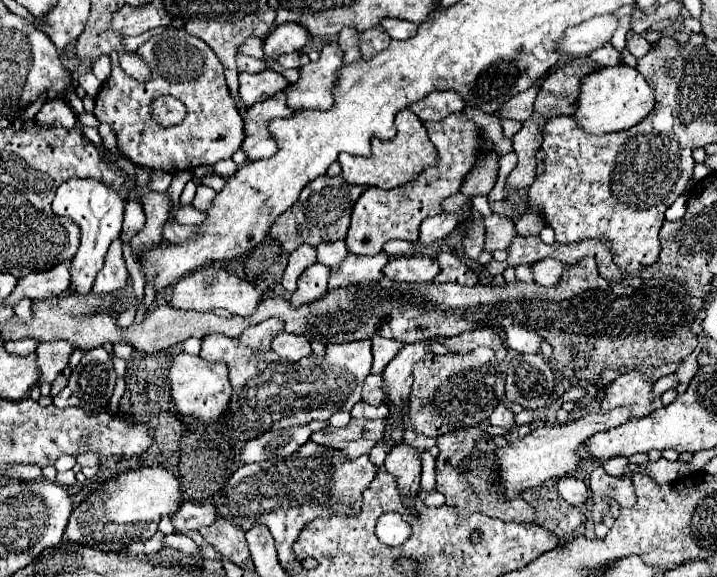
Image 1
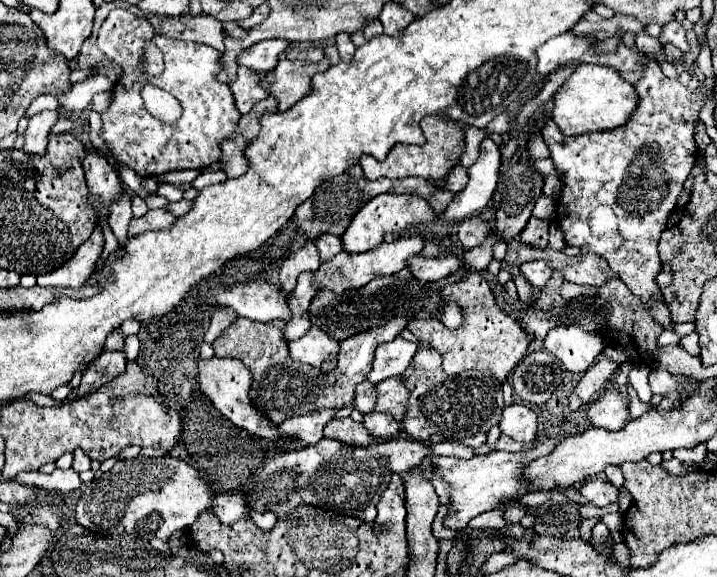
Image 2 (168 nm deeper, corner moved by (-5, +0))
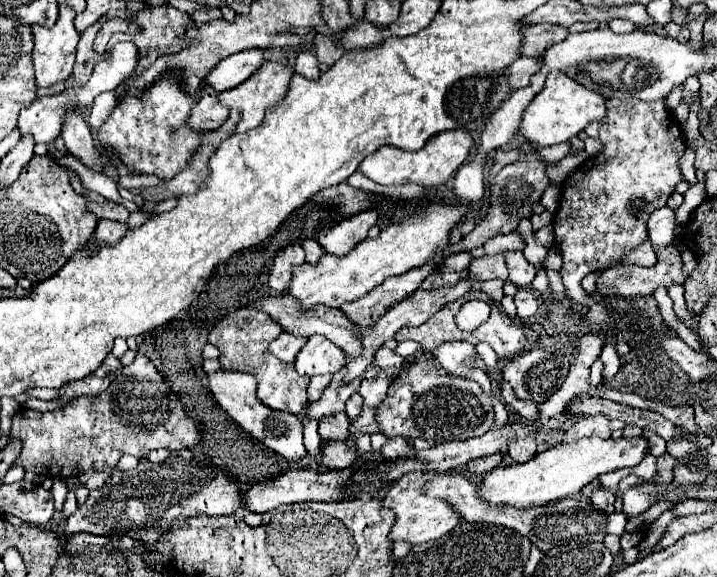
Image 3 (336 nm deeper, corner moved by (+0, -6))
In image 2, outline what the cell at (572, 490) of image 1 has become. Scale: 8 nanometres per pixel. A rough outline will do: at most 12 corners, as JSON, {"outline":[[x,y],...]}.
{"outline":[[593,477],[581,495],[605,507],[617,503],[619,489],[603,477]]}

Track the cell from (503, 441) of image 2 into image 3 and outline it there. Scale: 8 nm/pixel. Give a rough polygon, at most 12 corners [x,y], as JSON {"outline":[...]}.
{"outline":[[502,453],[470,461],[468,471],[488,473],[502,463]]}

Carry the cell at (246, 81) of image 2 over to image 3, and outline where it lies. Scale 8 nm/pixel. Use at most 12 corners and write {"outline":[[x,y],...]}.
{"outline":[[202,87],[198,107],[190,115],[196,131],[218,129],[230,109],[218,91]]}

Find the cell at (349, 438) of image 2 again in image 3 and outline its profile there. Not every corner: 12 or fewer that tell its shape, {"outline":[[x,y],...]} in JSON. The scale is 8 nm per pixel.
{"outline":[[344,413],[320,421],[324,441],[346,441],[350,419]]}

